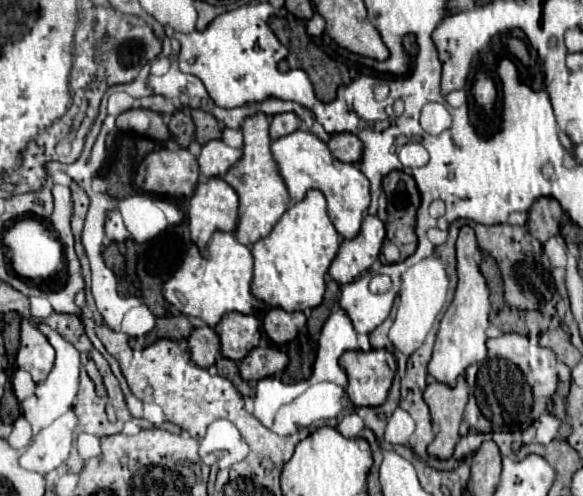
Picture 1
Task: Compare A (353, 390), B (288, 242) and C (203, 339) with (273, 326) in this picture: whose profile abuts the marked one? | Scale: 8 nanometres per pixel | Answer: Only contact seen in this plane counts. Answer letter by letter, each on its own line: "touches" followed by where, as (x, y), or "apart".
A: apart
B: touches (288, 311)
C: apart

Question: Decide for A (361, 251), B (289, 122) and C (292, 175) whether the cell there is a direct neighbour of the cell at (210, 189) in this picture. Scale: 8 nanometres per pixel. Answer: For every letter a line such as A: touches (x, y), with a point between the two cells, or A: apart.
A: apart
B: apart
C: apart

